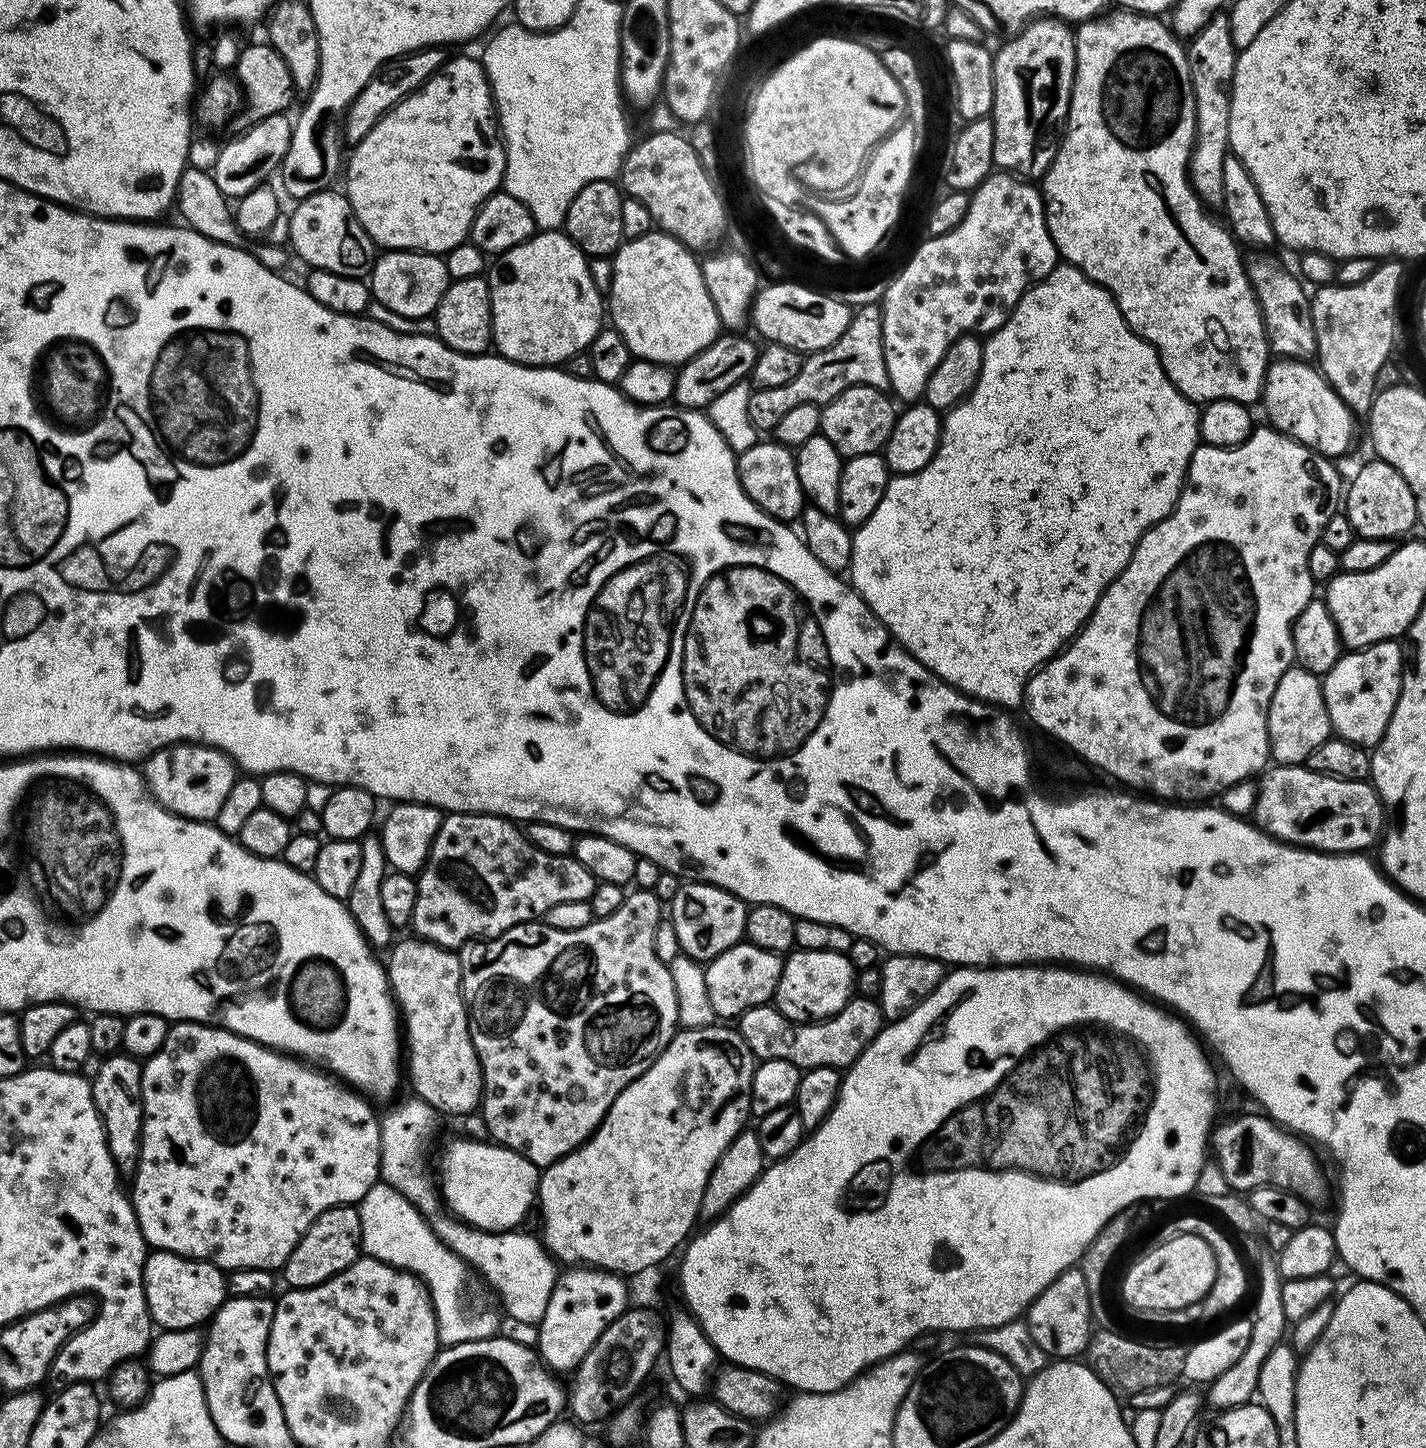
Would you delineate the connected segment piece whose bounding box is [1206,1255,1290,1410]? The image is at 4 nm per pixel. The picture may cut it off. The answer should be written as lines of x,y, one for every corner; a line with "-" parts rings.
1271,1255
1268,1256
1260,1262
1260,1292
1256,1302
1256,1316
1251,1317
1250,1342
1246,1342
1246,1350
1242,1350
1242,1358
1238,1358
1238,1362
1234,1362
1234,1366
1230,1366
1230,1370
1218,1374
1218,1378
1207,1385
1207,1403
1209,1405
1212,1403
1216,1410
1237,1408
1249,1403
1256,1396
1258,1374
1262,1374
1262,1366
1266,1363
1270,1350
1278,1347
1289,1331
1290,1321
1282,1311
1282,1277
1275,1259

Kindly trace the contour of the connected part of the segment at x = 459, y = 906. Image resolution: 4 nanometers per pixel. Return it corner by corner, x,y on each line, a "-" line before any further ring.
453,812
445,815
437,831
436,837
432,840
432,848
429,849
424,867
420,869
416,876
416,885
418,886
418,902
414,902
414,914
410,925
411,931
421,940
429,940
443,948
458,950
463,944
477,938
491,938
502,934
506,930
510,930
510,926
515,924
527,924
535,921
537,918
543,918
550,910
554,910
554,906
562,906
562,902
582,902
583,900
591,901
594,890
598,883
595,876
590,874
590,870
586,870
586,866
582,866
582,862
578,862
575,855
571,856
555,856
554,854
546,854
542,850
530,843
527,835
523,831
520,832
515,823
506,820
502,816
485,816
475,812

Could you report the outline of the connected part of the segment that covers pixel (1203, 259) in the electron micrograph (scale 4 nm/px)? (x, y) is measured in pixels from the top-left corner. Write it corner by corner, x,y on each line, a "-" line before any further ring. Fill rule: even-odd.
1115,11
1083,21
1074,32
1076,73
1068,107
1068,118
1060,138
1060,149
1056,152
1050,170
1042,178
1044,217
1048,223
1050,238
1063,263
1072,264
1078,270
1082,270
1082,274
1086,274
1095,284
1103,286
1114,298
1130,330
1134,330
1156,351
1166,378
1170,378
1172,385
1187,400
1193,402
1233,400
1239,404
1255,405
1255,400
1257,403
1261,399
1264,390
1264,376
1268,372
1270,349
1264,333
1260,307
1248,281
1248,275
1244,269
1244,256
1238,250
1240,248
1237,241
1220,220
1221,225
1212,217
1215,215
1209,211
1188,181
1188,159
1196,137
1196,115
1194,114
1194,86
1190,86
1190,66
1186,62
1185,45
1181,37
1177,36
1165,21
1163,24
1163,19
1146,16
1143,12

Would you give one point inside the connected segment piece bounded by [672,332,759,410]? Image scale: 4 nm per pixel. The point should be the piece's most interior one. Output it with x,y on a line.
730,359

